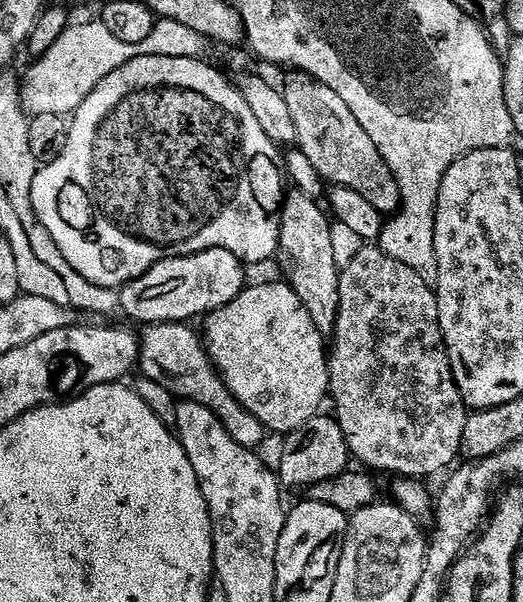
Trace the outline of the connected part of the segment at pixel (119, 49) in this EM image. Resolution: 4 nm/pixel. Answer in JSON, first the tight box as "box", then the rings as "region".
{"box":[22,18,200,115],"region":[[[168,18],[156,21],[149,40],[140,44],[127,44],[111,32],[101,20],[72,25],[60,36],[43,57],[24,74],[22,104],[29,115],[72,115],[88,98],[93,88],[109,73],[123,67],[129,60],[145,55],[169,56],[170,58],[199,58],[200,34],[185,24],[177,24]]]}

